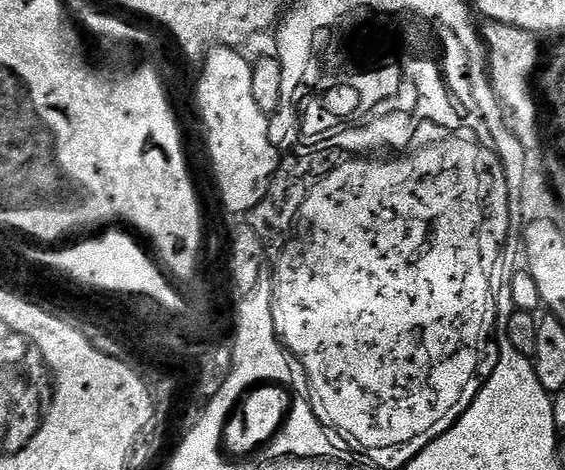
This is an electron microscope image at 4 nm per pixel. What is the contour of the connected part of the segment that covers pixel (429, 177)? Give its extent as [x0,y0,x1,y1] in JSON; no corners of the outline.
[273,143,511,445]

